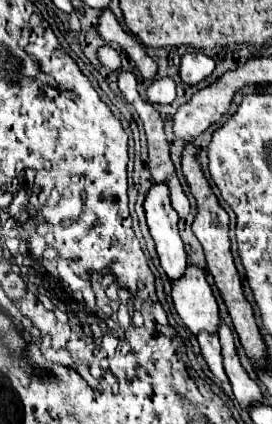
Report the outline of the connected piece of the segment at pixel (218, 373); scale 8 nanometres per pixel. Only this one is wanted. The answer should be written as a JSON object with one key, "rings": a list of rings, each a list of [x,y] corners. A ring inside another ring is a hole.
{"rings":[[[200,332],[198,336],[198,342],[200,342],[200,348],[202,348],[202,356],[206,358],[212,374],[216,378],[220,378],[222,382],[228,382],[228,376],[224,372],[224,366],[222,366],[222,352],[220,352],[220,342],[218,342],[218,336],[216,334],[210,334],[210,332]]]}

